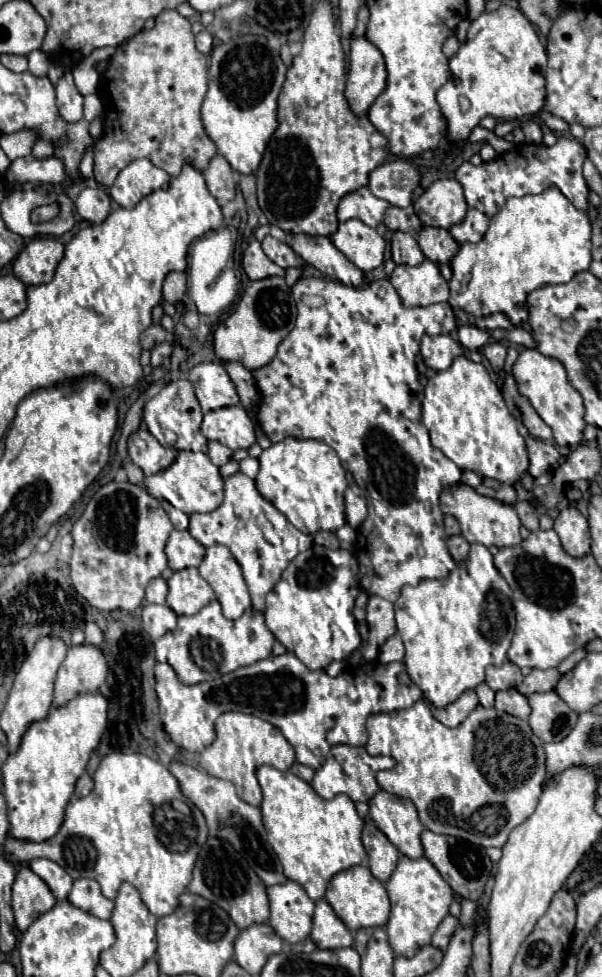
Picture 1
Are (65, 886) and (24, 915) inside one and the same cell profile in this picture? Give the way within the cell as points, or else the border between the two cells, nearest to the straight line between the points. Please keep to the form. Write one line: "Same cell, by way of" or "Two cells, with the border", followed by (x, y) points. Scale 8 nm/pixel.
Two cells, with the border (28, 864), (28, 868), (31, 868), (47, 883), (49, 889), (51, 889), (56, 897), (56, 902)

